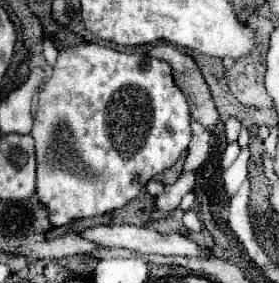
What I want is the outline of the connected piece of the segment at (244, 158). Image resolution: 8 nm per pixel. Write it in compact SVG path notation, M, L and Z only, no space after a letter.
M249 147L241 149L239 157L237 157L237 159L233 161L233 165L225 171L223 181L225 181L225 193L227 193L227 197L233 197L235 191L239 189L239 185L245 181L245 177L247 177L247 163L249 163L249 157L251 157Z

